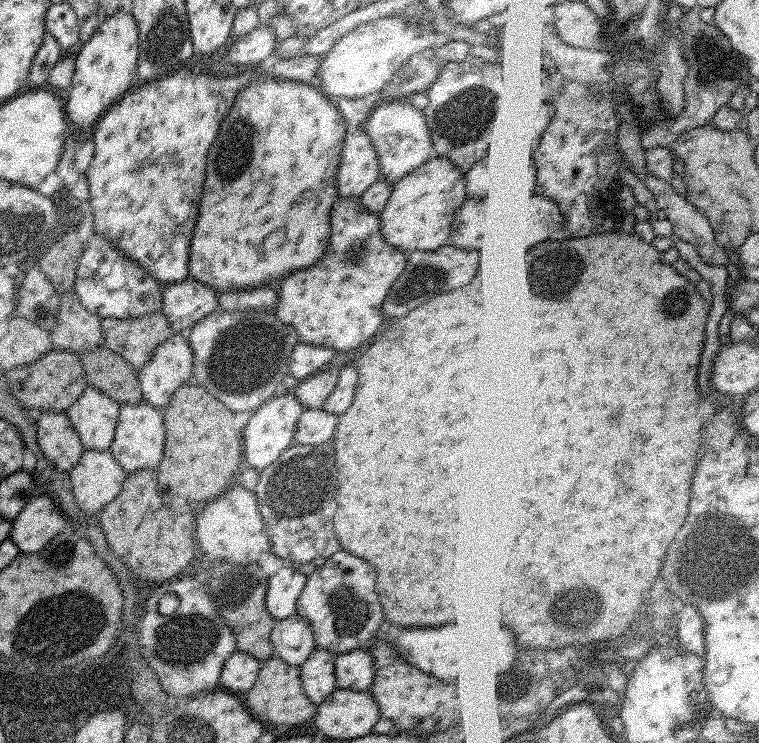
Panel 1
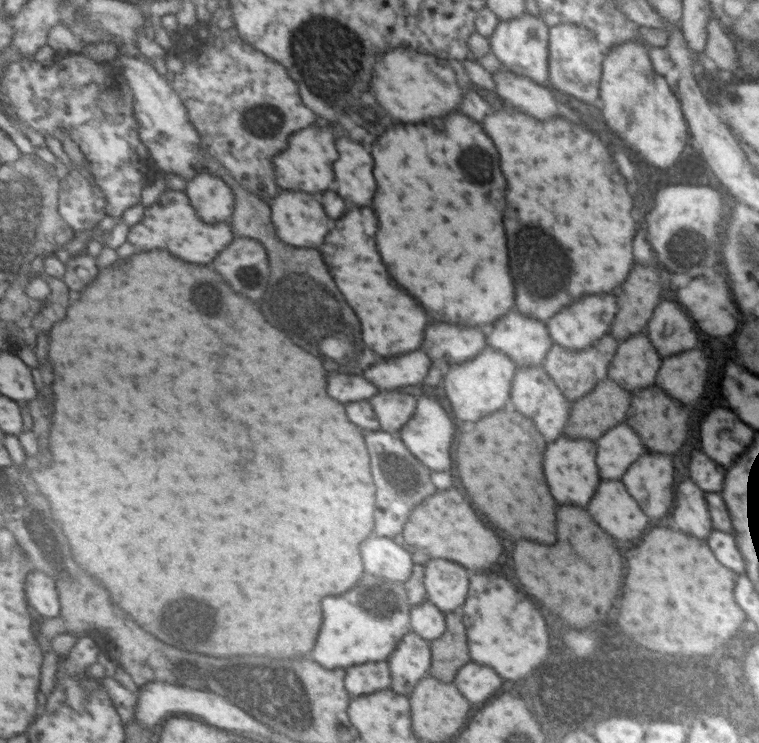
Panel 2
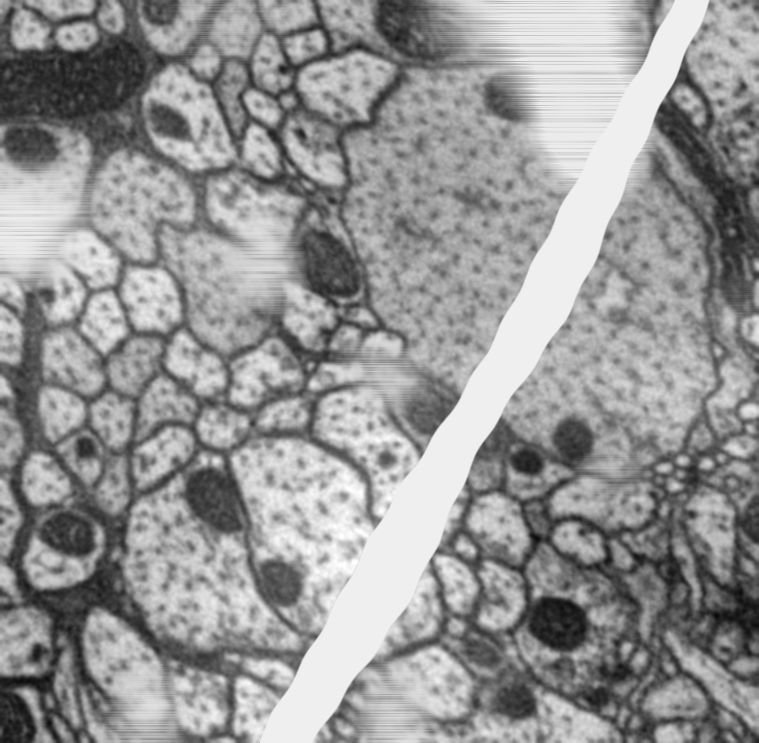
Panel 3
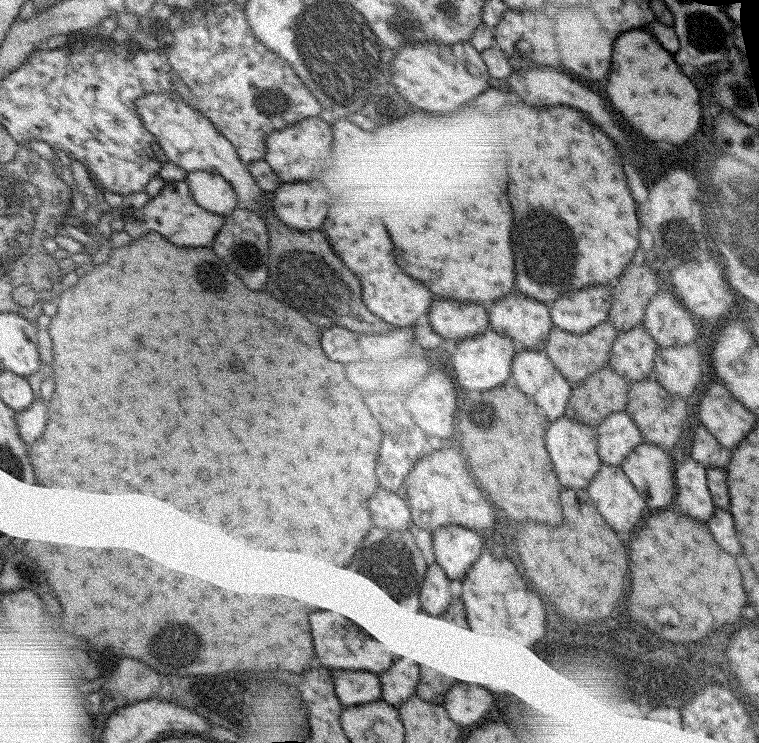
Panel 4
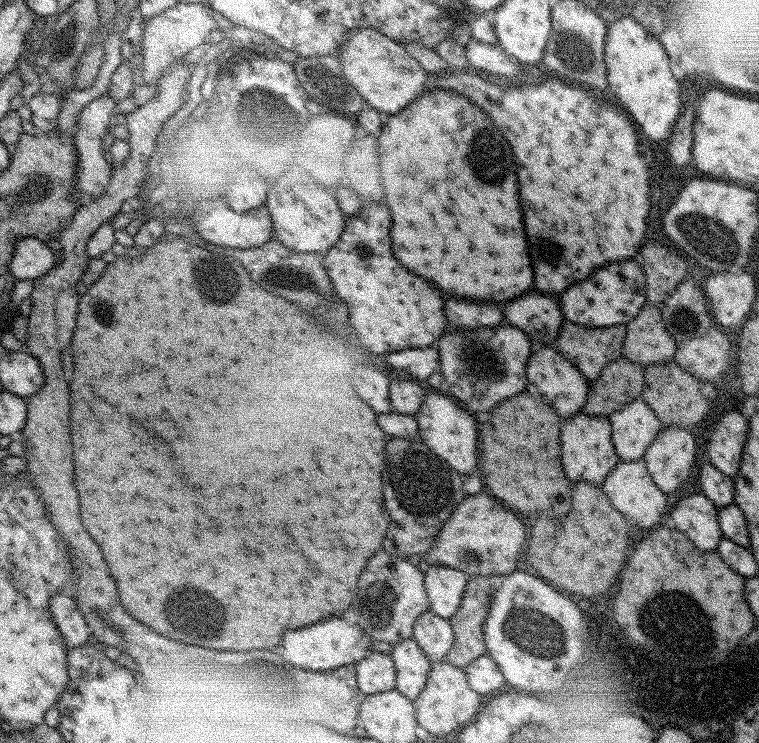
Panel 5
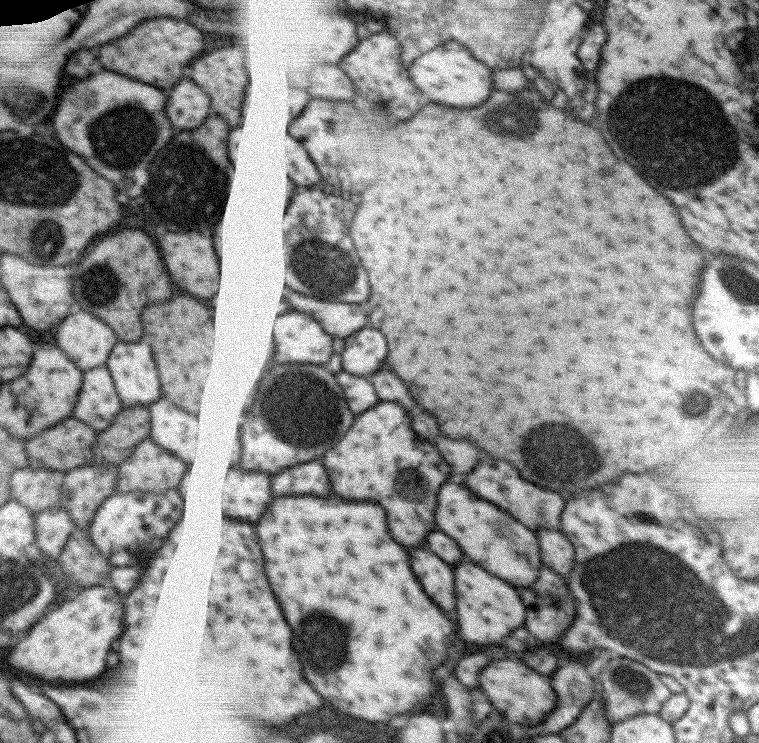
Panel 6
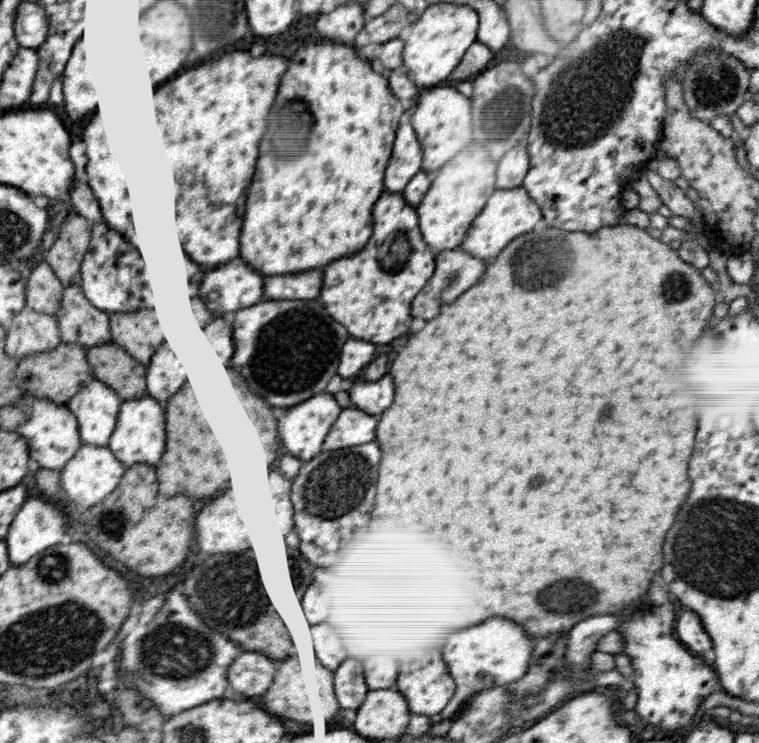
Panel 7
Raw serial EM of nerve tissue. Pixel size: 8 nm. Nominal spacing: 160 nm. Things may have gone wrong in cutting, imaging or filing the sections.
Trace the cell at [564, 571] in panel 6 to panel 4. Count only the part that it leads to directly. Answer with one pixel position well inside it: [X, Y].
[211, 189]

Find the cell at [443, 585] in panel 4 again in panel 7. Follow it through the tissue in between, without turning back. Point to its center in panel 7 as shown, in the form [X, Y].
[328, 646]

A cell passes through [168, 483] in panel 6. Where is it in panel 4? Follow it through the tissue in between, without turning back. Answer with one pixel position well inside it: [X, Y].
[574, 356]

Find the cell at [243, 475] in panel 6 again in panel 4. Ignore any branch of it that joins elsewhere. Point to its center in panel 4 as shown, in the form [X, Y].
[525, 322]

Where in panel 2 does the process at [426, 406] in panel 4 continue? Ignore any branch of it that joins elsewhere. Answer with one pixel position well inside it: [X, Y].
[428, 436]

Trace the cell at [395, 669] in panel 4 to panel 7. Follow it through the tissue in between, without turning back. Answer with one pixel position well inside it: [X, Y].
[349, 688]

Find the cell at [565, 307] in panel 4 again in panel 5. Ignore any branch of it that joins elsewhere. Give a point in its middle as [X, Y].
[613, 296]

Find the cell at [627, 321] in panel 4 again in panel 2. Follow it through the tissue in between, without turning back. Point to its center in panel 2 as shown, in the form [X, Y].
[637, 298]

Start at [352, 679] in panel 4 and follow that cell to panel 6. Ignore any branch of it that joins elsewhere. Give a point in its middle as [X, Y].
[326, 81]

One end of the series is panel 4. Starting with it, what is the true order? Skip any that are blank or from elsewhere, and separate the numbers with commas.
4, 2, 3, 5, 1, 7, 6

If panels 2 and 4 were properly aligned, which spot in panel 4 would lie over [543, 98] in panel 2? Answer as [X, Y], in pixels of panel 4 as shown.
[550, 76]

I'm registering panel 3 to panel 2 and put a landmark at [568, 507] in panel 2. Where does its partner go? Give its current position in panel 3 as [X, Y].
[153, 249]

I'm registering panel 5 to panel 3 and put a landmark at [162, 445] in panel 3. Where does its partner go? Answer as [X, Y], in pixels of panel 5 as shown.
[593, 318]

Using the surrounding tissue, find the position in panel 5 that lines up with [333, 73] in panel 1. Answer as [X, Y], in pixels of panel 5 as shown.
[393, 74]

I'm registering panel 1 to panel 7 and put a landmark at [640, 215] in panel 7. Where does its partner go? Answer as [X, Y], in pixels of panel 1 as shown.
[642, 221]

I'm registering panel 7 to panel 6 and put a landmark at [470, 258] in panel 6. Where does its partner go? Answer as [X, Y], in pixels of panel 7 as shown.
[487, 466]

